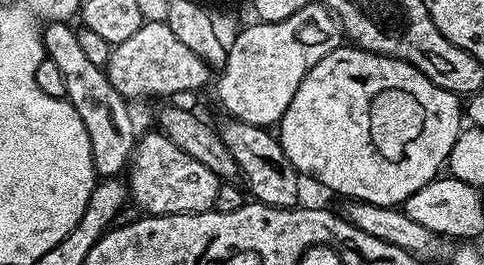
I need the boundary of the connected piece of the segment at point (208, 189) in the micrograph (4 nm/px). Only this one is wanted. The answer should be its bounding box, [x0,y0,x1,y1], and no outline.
[126,132,222,215]

